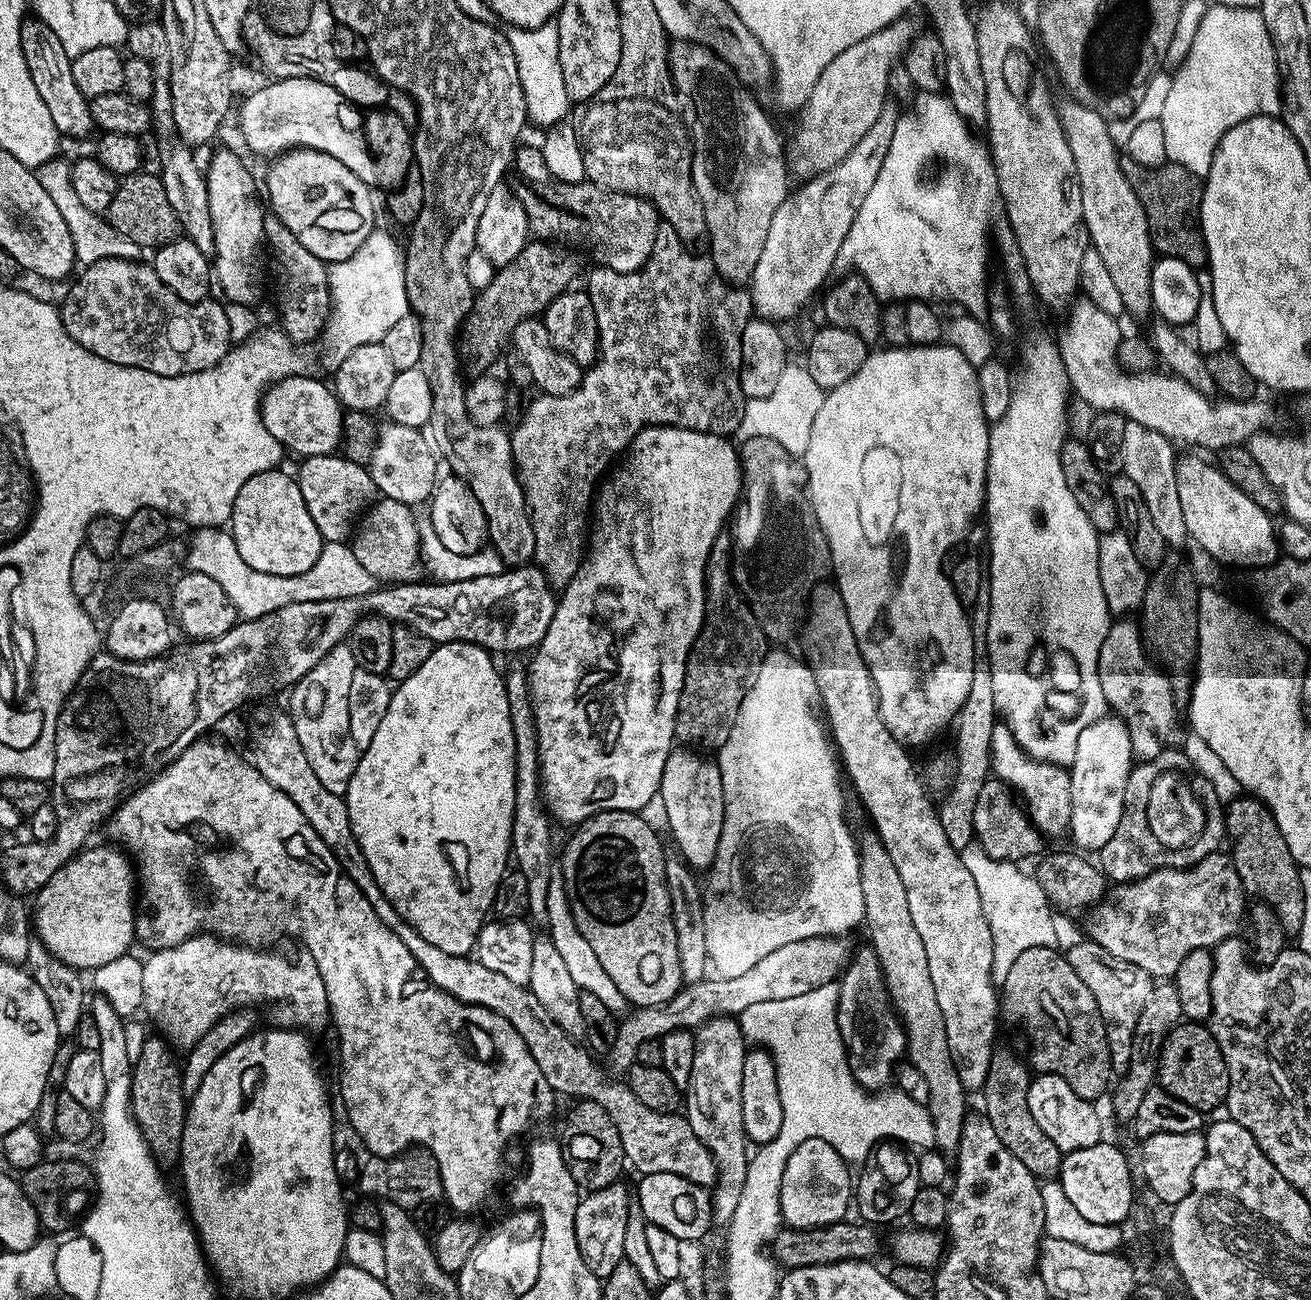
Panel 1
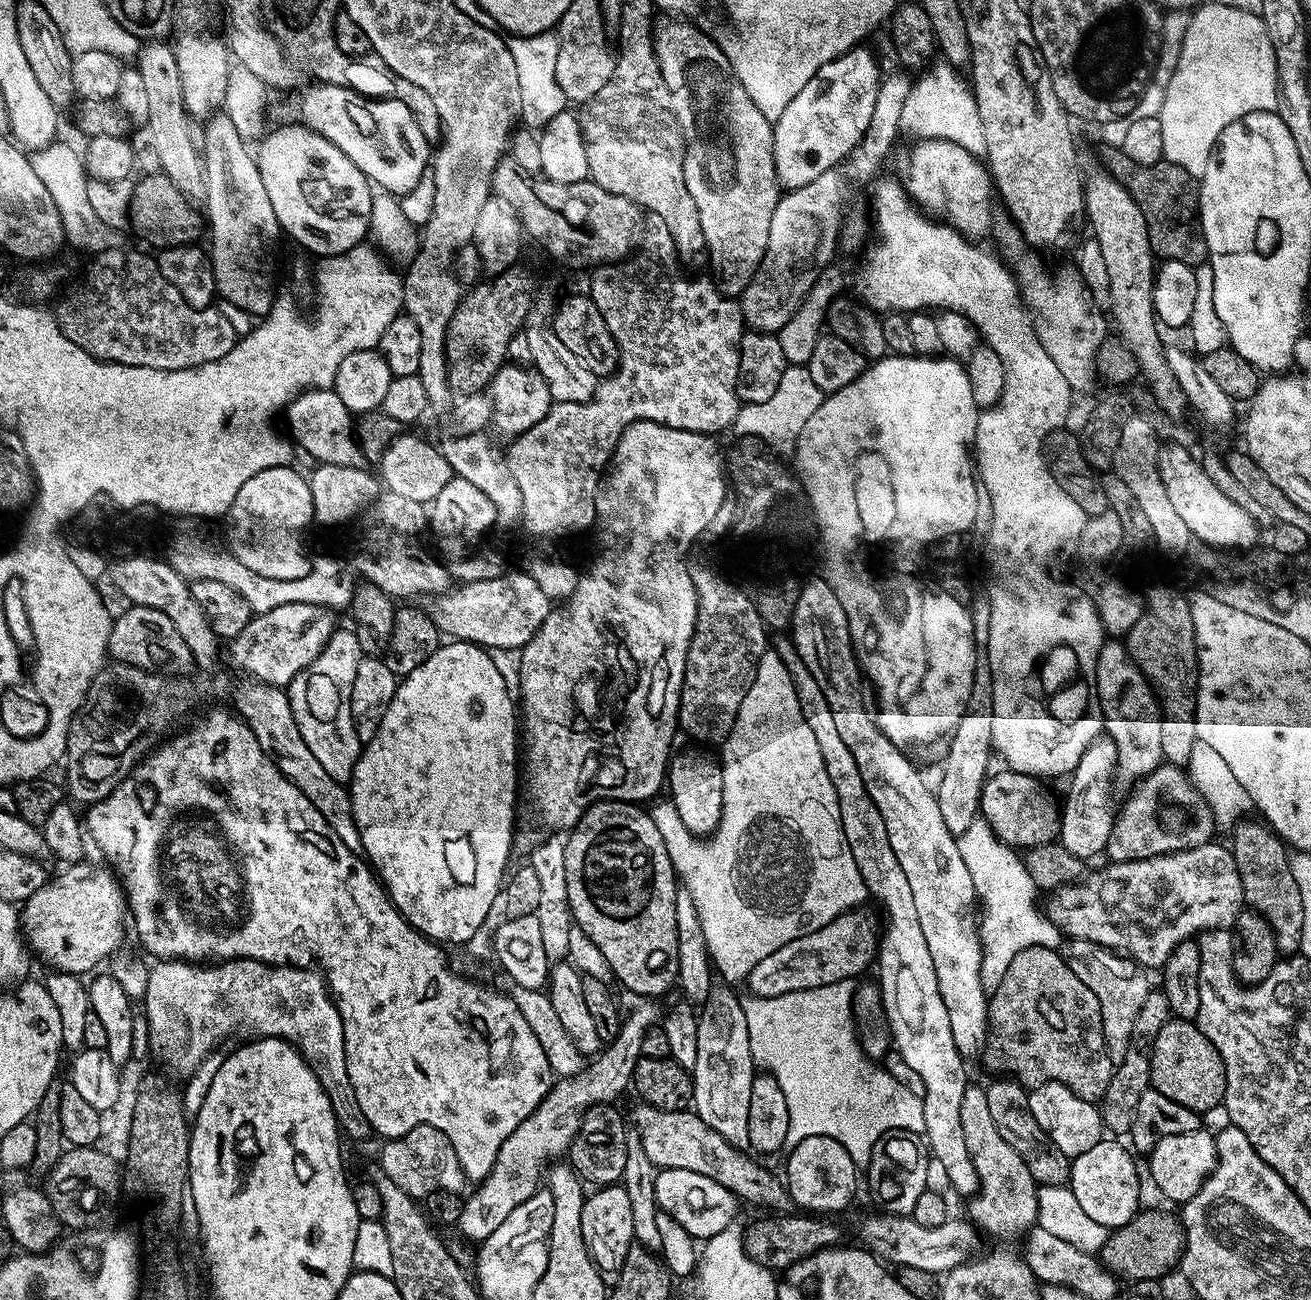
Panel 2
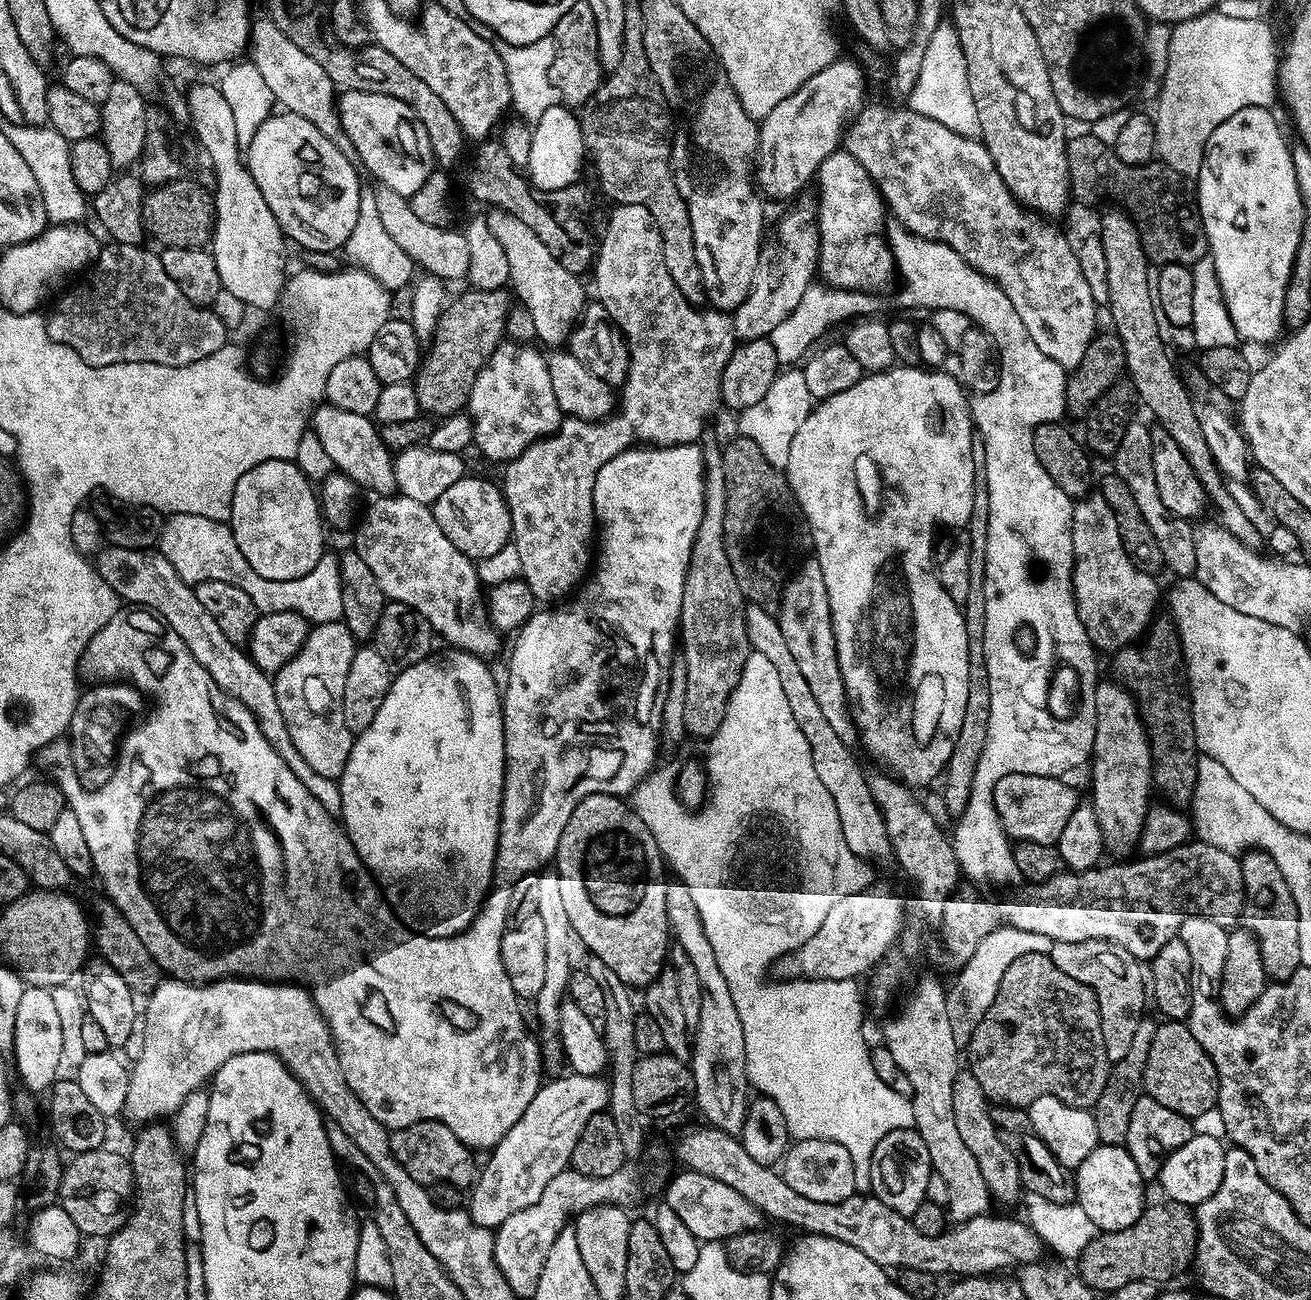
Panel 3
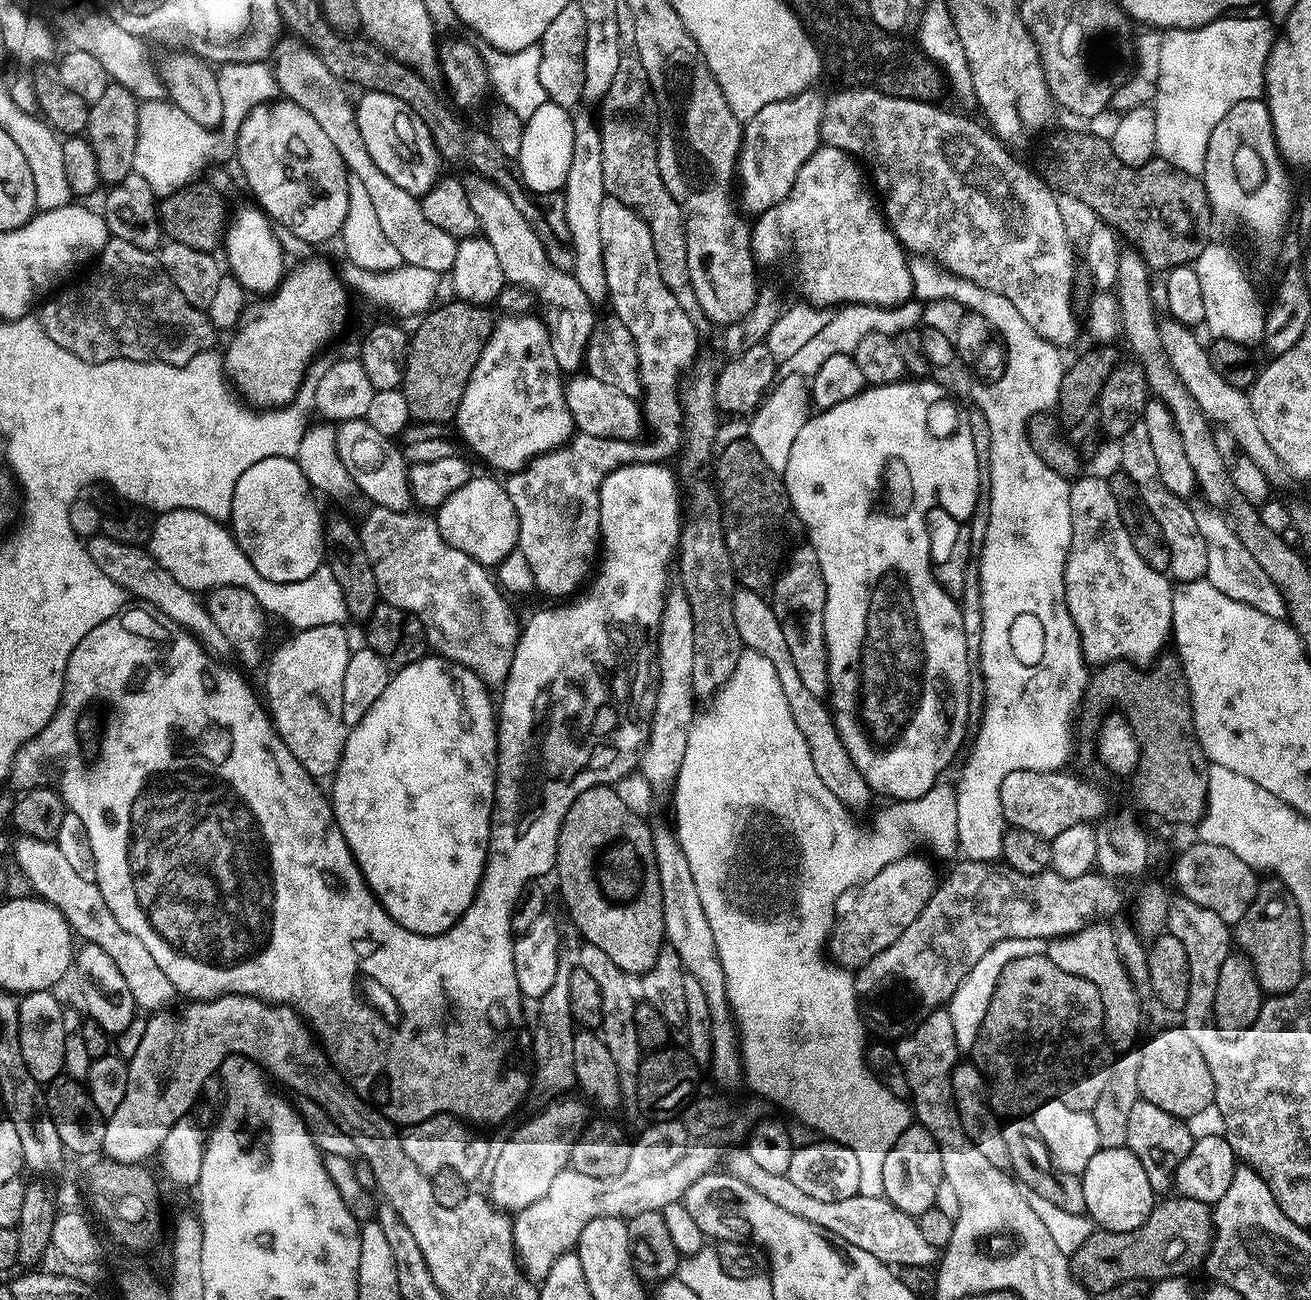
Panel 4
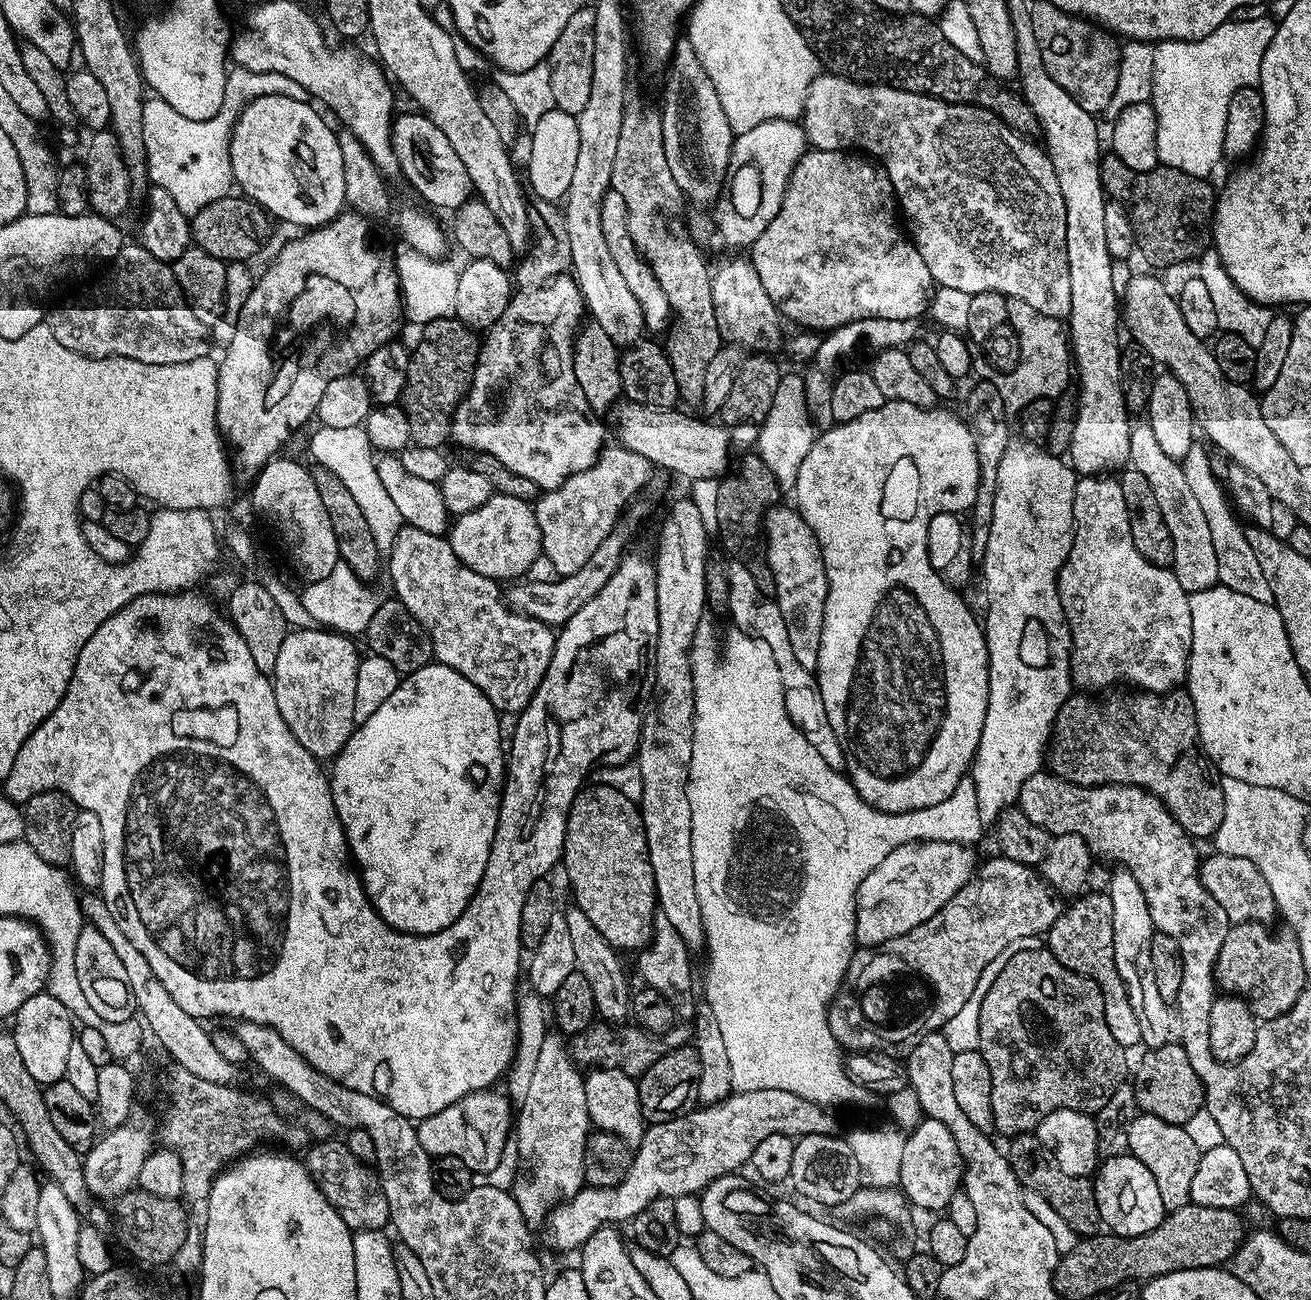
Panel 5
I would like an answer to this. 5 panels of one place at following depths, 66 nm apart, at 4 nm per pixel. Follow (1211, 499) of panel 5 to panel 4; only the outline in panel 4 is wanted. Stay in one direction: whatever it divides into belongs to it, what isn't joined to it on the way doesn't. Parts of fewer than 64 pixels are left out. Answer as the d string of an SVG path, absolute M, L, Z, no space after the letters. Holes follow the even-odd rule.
M1211 508L1206 512L1207 514L1200 512L1196 515L1196 525L1207 546L1205 579L1208 579L1216 590L1222 591L1222 594L1226 594L1228 598L1246 602L1247 605L1253 605L1254 610L1260 610L1262 614L1268 614L1270 618L1278 618L1278 614L1282 614L1282 602L1284 601L1284 594L1280 587L1262 570L1257 559L1251 557L1250 550L1242 545L1238 536L1230 530L1230 526L1226 525L1226 520L1220 513Z

